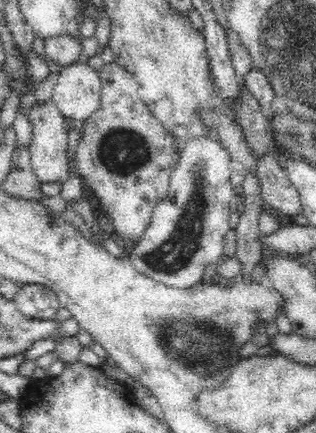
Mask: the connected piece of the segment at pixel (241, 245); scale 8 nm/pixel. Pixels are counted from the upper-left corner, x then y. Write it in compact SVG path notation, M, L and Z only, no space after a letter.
M244 172L244 180L240 185L245 196L245 208L235 228L237 247L235 256L240 259L244 280L252 280L251 273L261 258L260 231L258 219L261 212L259 182L253 172Z

